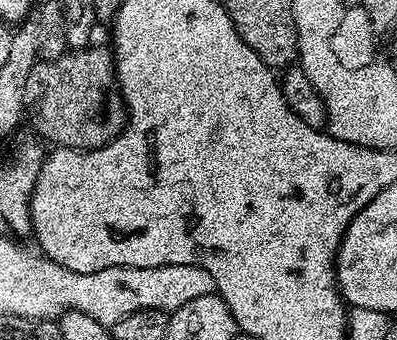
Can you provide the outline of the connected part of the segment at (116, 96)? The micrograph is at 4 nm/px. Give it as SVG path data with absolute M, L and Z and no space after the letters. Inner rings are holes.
M88 47L76 49L60 55L52 61L36 61L29 79L25 82L23 108L26 120L31 120L30 128L44 142L61 149L100 149L121 132L127 123L127 104L123 101L123 91L119 88L119 78L115 75L115 58L112 50Z

